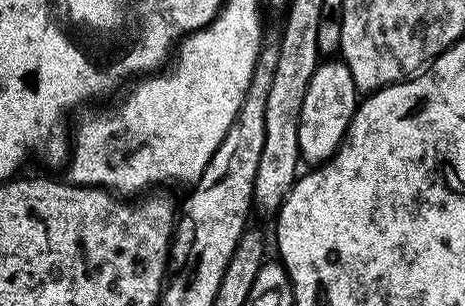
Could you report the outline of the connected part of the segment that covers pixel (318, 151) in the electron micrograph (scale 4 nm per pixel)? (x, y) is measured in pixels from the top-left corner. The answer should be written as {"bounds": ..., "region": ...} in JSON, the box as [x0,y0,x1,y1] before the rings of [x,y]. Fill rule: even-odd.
{"bounds":[297,59,357,166],"region":[[[324,59],[309,78],[309,86],[305,90],[305,102],[301,102],[301,118],[297,126],[297,142],[302,163],[307,166],[318,166],[326,162],[330,156],[341,146],[343,136],[349,130],[349,122],[353,118],[357,107],[357,89],[353,82],[353,74],[349,74],[349,66],[342,59]]]}

